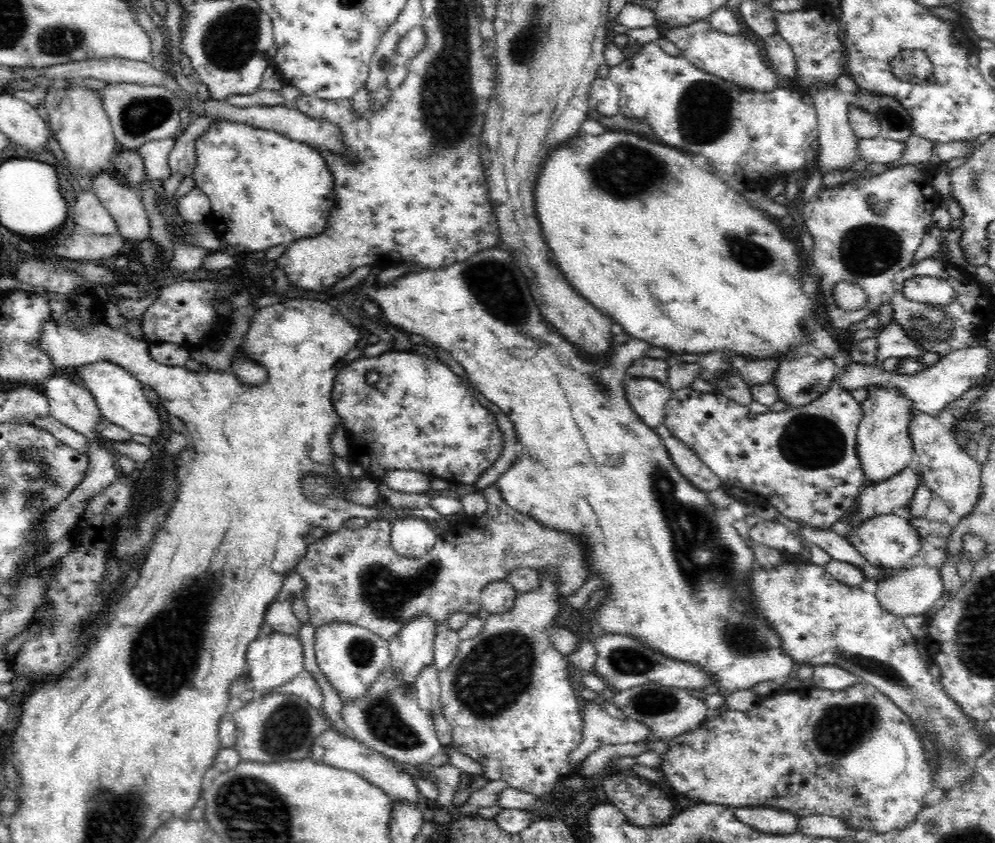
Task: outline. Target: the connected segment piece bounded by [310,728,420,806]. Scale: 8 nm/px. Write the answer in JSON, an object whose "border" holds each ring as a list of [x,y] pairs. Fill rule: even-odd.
{"border":[[[332,728],[326,729],[314,740],[312,750],[310,750],[310,757],[317,763],[324,763],[325,765],[359,774],[362,778],[374,784],[374,786],[384,790],[393,801],[409,802],[412,806],[416,806],[418,800],[420,800],[420,793],[414,777],[406,769],[398,767],[390,757],[380,751],[374,750],[362,741],[354,739],[354,737],[348,737],[348,735],[340,733],[340,731]]]}

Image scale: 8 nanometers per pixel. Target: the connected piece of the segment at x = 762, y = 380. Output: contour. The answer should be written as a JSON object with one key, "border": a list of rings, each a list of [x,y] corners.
{"border":[[[798,345],[788,348],[788,352],[780,358],[768,358],[768,360],[756,360],[755,358],[744,358],[738,354],[729,355],[728,362],[730,369],[740,372],[740,377],[744,378],[750,387],[758,384],[768,384],[773,381],[776,374],[776,367],[784,360],[792,358],[798,352]]]}

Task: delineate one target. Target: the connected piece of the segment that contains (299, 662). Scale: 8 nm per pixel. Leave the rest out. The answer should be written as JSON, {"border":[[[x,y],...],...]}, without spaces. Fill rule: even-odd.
{"border":[[[273,631],[250,644],[246,655],[246,674],[251,678],[252,691],[262,693],[266,689],[283,686],[304,672],[304,652],[297,636],[292,633]]]}

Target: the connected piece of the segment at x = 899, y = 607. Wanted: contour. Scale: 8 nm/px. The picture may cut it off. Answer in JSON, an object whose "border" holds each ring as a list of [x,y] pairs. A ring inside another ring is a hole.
{"border":[[[908,566],[894,568],[887,577],[875,578],[877,583],[876,599],[884,611],[896,617],[923,615],[943,596],[944,584],[940,570],[929,566]]]}

